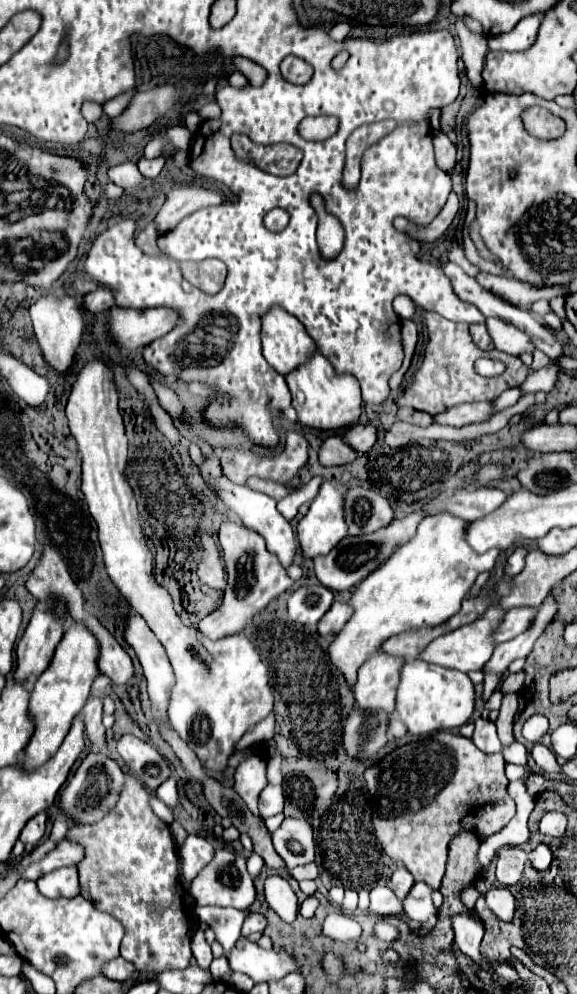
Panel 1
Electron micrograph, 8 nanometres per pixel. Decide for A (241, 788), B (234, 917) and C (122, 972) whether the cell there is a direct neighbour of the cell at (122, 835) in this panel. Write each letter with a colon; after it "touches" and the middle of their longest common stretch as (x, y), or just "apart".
A: apart
B: touches (195, 914)
C: touches (128, 961)

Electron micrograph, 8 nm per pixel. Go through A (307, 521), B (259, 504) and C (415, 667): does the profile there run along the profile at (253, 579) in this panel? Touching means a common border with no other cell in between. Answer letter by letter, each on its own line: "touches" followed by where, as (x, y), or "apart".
A: apart
B: touches (264, 541)
C: apart

